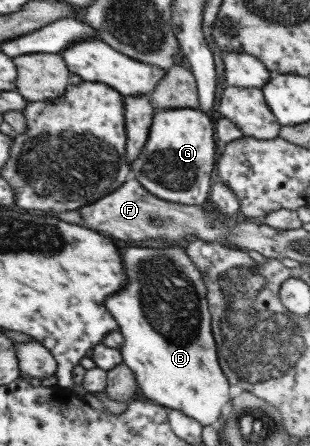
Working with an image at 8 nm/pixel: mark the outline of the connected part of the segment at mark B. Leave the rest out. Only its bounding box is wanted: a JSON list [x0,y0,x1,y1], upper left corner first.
[108,243,230,430]

